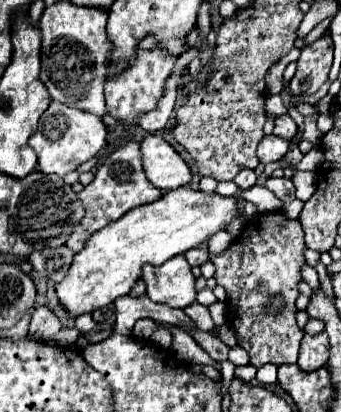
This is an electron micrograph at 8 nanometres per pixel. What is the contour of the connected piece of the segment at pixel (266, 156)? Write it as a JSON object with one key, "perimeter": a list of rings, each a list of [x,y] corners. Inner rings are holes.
{"perimeter":[[[266,135],[258,145],[258,159],[262,165],[280,161],[288,153],[288,145],[284,139],[278,139],[276,135]]]}

